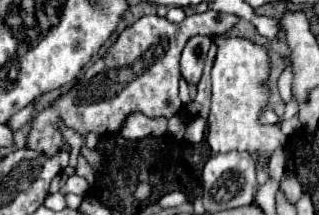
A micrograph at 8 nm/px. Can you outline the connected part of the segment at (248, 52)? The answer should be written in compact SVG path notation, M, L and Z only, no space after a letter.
M217 34L211 38L217 44L217 58L211 70L211 112L207 142L213 152L249 152L255 164L269 168L269 158L279 146L285 146L287 136L279 124L261 124L259 118L269 102L267 80L271 74L271 56L265 46L241 36Z

